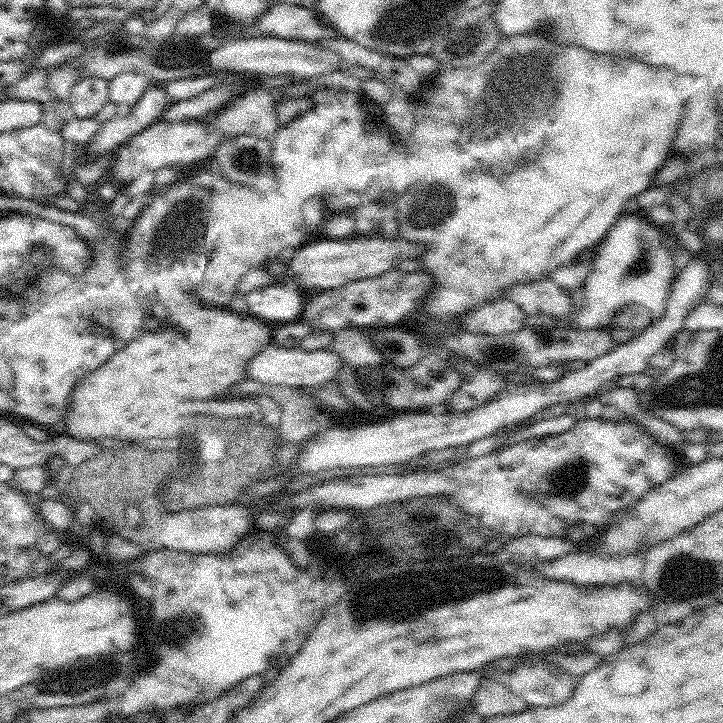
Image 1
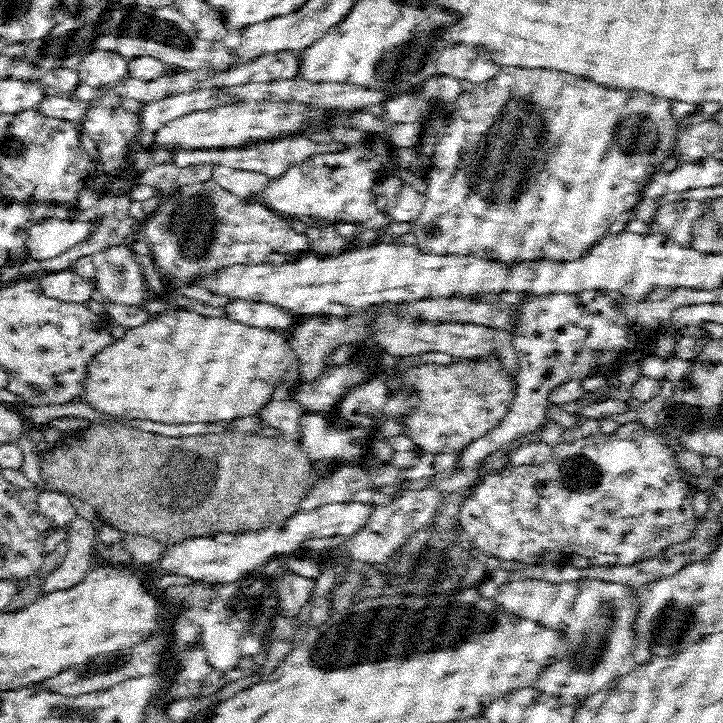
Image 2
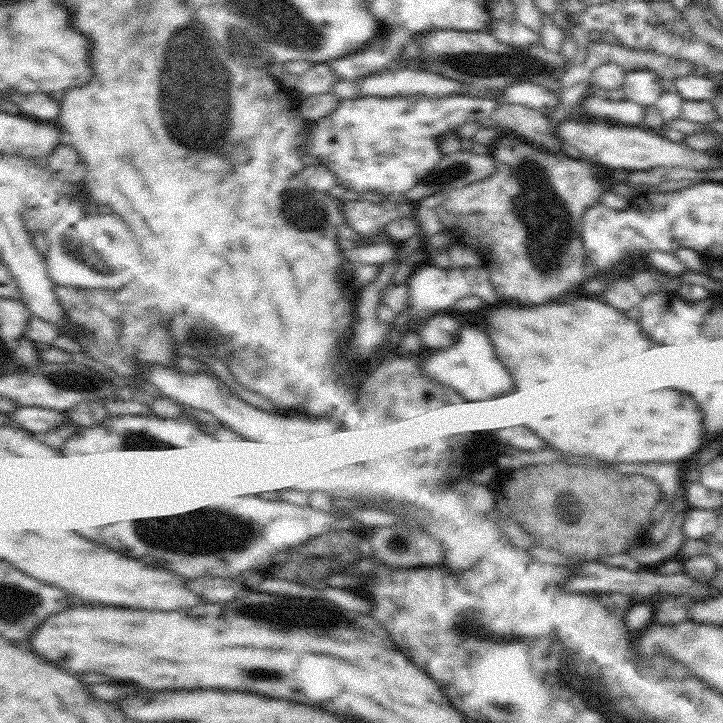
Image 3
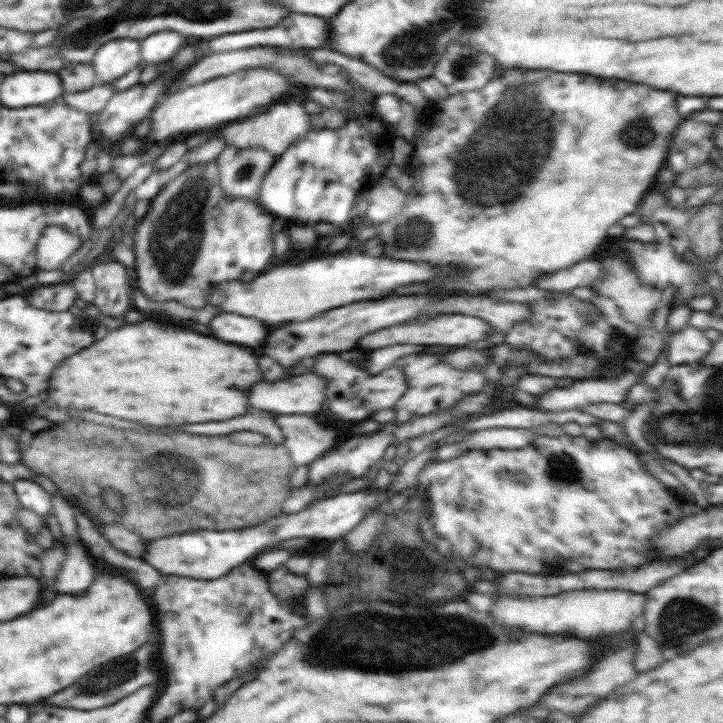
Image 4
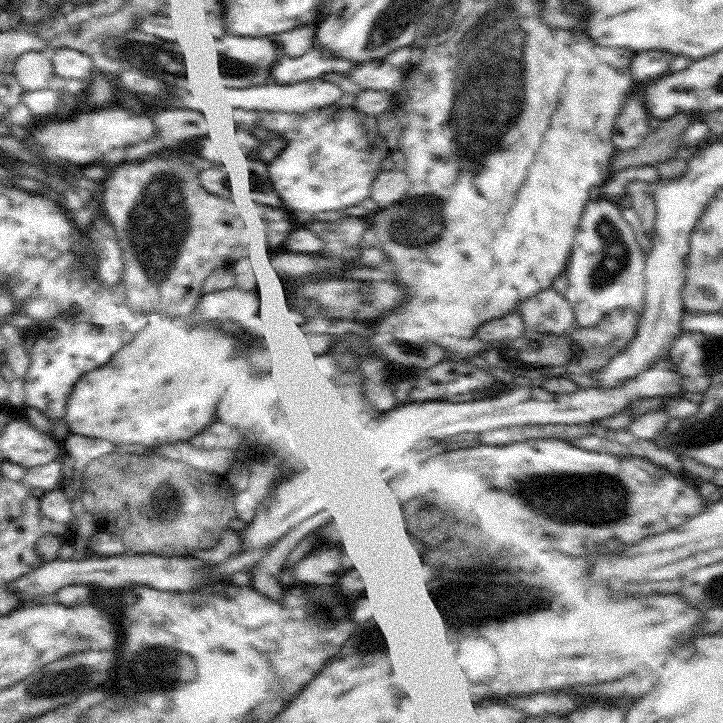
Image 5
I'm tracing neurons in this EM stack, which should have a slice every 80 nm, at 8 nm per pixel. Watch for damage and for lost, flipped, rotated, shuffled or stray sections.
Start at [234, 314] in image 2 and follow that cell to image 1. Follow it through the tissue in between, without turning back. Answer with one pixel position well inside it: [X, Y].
[274, 302]

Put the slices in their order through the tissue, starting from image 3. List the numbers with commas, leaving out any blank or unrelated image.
3, 5, 1, 4, 2

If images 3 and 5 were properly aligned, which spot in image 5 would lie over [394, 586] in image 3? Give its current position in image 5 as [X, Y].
[333, 596]

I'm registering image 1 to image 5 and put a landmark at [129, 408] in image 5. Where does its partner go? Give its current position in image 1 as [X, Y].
[125, 409]

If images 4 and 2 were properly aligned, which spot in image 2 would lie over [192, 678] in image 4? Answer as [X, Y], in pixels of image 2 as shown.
[190, 677]

